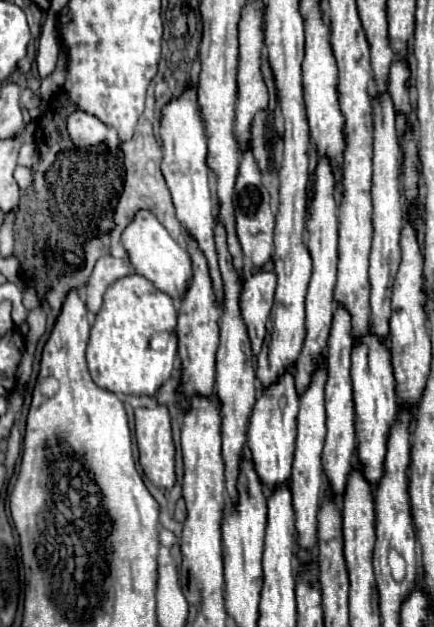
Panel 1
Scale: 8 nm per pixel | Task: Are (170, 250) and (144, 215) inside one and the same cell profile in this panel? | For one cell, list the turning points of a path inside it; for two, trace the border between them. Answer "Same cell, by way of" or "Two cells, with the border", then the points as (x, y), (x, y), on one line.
Same cell, by way of (151, 218)

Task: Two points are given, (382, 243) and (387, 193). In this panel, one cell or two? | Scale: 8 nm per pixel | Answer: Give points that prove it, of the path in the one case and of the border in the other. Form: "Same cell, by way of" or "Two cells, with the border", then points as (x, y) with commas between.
Same cell, by way of (386, 219)

